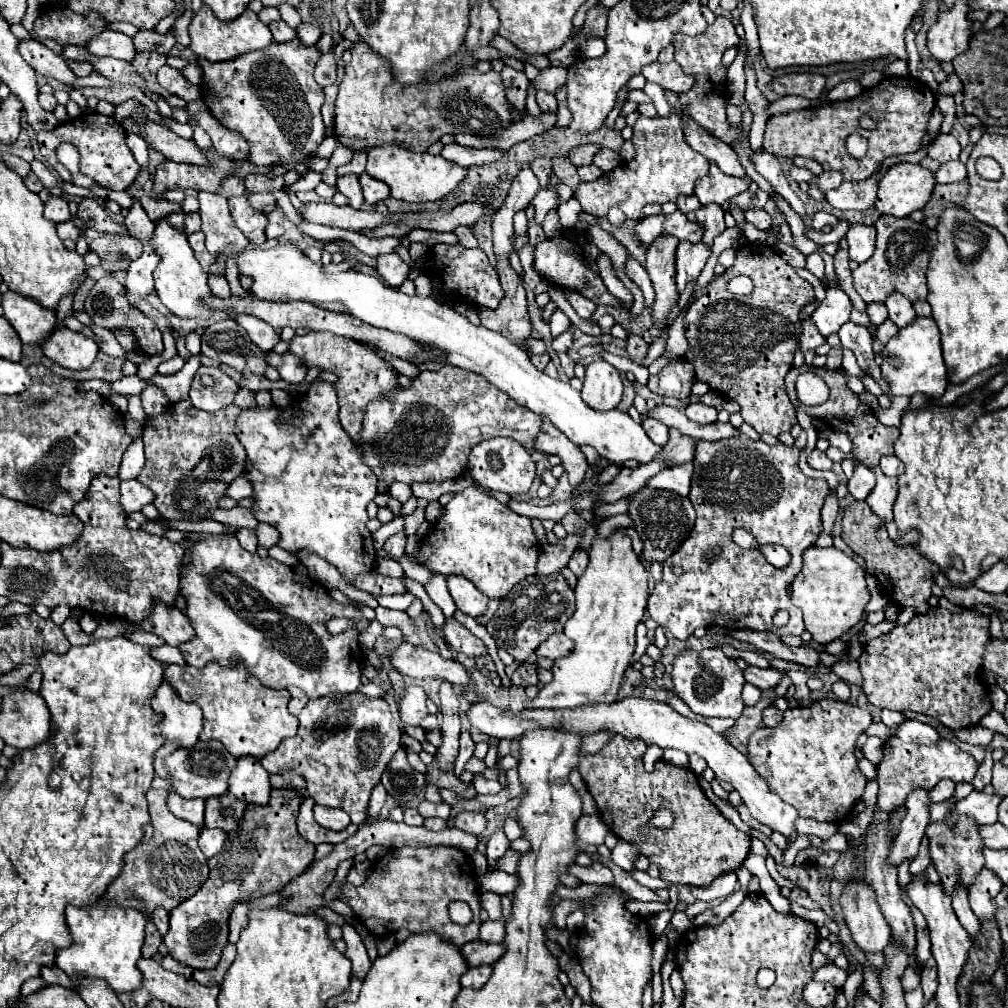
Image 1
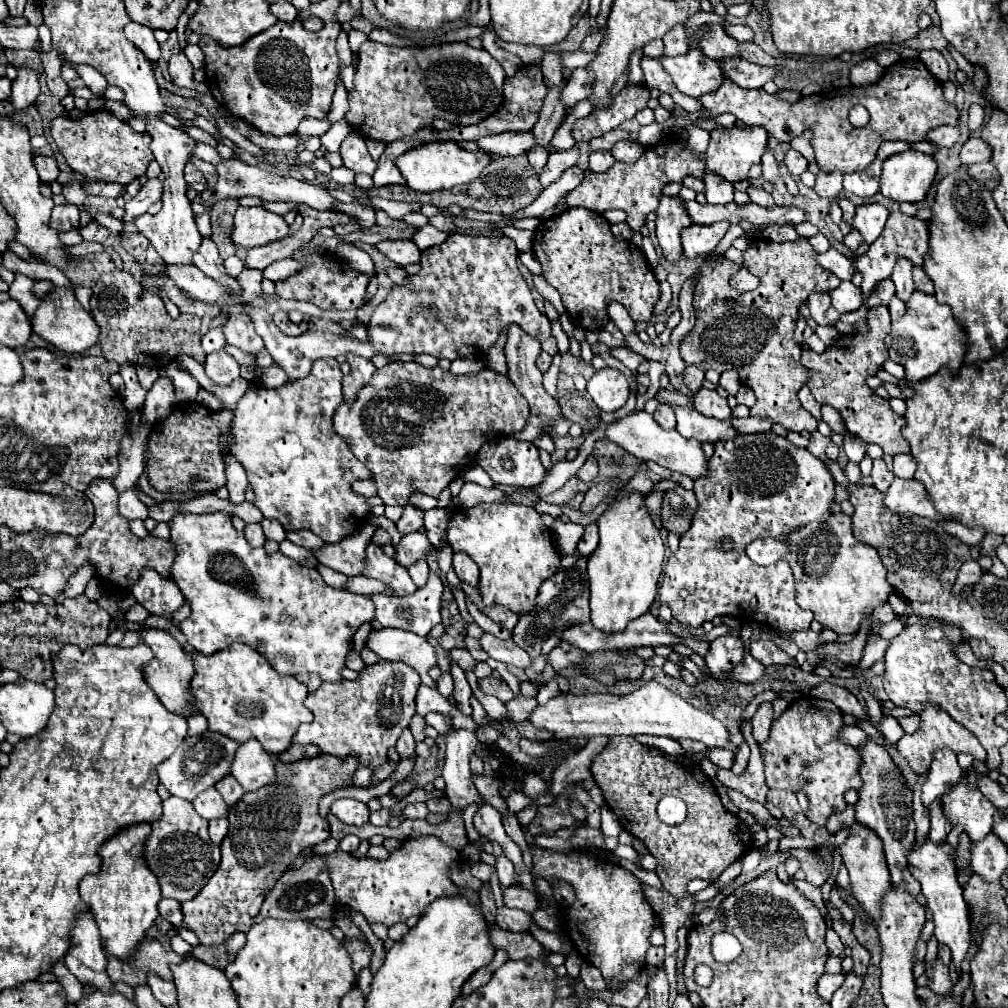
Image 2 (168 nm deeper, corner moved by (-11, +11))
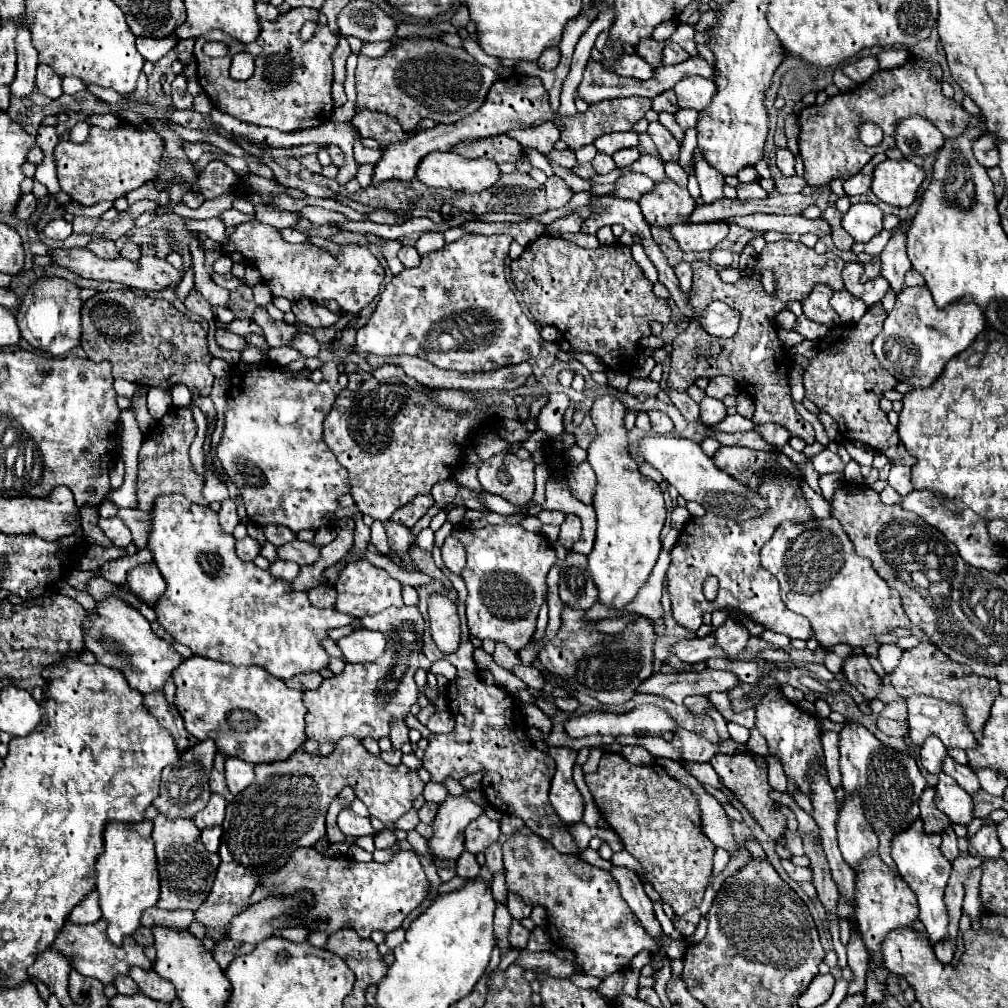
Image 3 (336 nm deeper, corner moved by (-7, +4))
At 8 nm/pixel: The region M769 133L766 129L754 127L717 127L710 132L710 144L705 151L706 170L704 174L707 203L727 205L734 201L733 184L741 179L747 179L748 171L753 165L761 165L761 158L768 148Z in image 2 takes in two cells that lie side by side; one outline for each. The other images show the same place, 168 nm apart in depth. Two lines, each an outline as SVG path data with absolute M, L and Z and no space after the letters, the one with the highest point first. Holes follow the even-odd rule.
M717 127L710 132L710 144L705 151L707 172L717 173L724 180L734 184L741 179L747 179L748 171L753 165L761 165L761 158L768 148L769 133L766 129L754 127Z
M705 172L704 178L705 191L707 203L713 205L727 205L734 201L735 189L733 184L724 177L717 176L714 172Z

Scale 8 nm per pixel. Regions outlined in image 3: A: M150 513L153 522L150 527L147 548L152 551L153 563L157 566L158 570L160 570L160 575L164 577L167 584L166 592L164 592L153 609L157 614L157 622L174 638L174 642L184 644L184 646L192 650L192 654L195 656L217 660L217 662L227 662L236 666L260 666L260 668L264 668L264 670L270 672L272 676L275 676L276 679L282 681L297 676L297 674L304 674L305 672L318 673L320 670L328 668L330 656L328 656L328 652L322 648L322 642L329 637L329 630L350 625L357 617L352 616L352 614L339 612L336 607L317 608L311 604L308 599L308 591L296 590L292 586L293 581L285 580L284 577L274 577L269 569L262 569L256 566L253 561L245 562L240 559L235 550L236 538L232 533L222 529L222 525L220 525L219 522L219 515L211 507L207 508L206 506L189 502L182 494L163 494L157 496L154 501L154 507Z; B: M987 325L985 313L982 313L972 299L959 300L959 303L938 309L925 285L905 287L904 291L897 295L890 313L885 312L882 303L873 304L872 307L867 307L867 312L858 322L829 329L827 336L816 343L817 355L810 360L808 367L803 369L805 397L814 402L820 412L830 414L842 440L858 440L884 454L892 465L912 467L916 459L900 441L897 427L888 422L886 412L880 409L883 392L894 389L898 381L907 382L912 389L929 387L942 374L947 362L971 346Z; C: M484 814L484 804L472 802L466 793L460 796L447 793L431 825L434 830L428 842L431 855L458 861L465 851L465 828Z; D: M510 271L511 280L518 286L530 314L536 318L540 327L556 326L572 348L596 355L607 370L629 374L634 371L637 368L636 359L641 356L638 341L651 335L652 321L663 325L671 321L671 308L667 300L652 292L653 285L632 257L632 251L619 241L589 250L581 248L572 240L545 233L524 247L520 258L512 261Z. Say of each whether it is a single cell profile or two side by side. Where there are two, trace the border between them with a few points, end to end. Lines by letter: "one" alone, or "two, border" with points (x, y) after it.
A: one
B: two, border (887, 313), (880, 330), (872, 340), (871, 350), (878, 362), (897, 381)
C: one
D: one

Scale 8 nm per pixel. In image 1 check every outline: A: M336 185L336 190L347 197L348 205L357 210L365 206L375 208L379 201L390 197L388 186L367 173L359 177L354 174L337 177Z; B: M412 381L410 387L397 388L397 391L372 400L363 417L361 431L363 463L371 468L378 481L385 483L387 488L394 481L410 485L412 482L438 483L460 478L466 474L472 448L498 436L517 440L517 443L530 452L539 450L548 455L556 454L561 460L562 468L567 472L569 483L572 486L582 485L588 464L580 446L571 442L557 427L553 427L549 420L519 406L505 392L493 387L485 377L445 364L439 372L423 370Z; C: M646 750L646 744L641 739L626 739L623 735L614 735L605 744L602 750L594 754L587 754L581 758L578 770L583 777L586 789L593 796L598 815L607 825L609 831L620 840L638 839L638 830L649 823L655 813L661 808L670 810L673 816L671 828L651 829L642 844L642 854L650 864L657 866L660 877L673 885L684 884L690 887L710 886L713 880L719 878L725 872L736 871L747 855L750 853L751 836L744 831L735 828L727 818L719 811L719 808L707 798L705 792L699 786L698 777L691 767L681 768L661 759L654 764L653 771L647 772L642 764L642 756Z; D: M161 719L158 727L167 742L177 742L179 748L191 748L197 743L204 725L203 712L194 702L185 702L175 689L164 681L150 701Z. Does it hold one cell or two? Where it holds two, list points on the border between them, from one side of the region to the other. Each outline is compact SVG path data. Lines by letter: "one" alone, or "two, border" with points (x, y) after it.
A: two, border (359, 177), (358, 181), (365, 205)
B: two, border (543, 419), (540, 431), (535, 438), (536, 449)
C: one
D: one

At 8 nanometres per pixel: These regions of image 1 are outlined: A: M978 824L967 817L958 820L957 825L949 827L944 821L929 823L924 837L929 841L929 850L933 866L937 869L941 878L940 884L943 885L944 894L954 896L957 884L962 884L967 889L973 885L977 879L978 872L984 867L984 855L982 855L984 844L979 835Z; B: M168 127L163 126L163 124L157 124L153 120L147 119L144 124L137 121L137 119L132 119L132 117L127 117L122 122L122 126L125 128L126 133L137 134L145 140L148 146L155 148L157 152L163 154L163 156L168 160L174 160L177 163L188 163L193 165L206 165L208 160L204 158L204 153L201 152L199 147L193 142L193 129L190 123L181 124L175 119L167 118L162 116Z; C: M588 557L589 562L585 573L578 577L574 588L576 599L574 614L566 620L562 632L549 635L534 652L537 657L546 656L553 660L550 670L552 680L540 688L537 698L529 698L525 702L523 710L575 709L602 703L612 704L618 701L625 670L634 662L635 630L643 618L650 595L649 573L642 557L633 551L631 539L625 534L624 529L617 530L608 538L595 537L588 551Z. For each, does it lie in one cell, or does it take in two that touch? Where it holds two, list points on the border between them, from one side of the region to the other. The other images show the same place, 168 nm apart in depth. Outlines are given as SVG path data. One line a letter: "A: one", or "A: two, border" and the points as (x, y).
A: one
B: two, border (167, 127), (178, 135), (192, 140)
C: two, border (562, 632), (572, 641), (573, 646), (566, 655), (556, 657), (553, 660)

